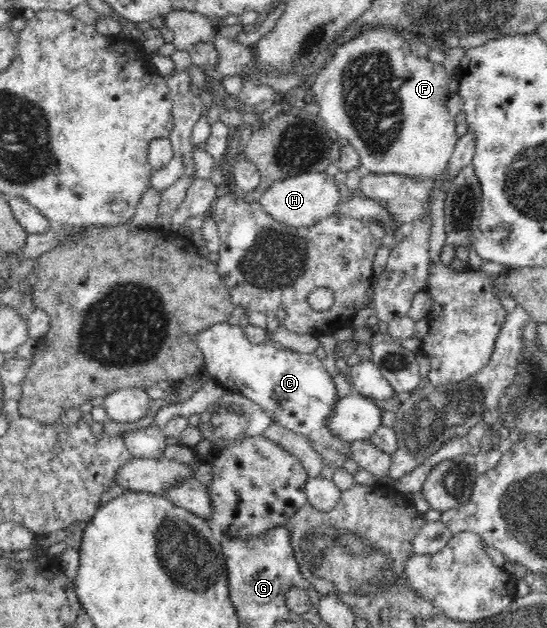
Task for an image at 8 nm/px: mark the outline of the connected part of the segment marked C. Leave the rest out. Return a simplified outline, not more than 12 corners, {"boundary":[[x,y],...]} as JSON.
{"boundary":[[230,321],[199,332],[206,371],[305,437],[325,473],[352,443],[315,354],[255,344]]}

